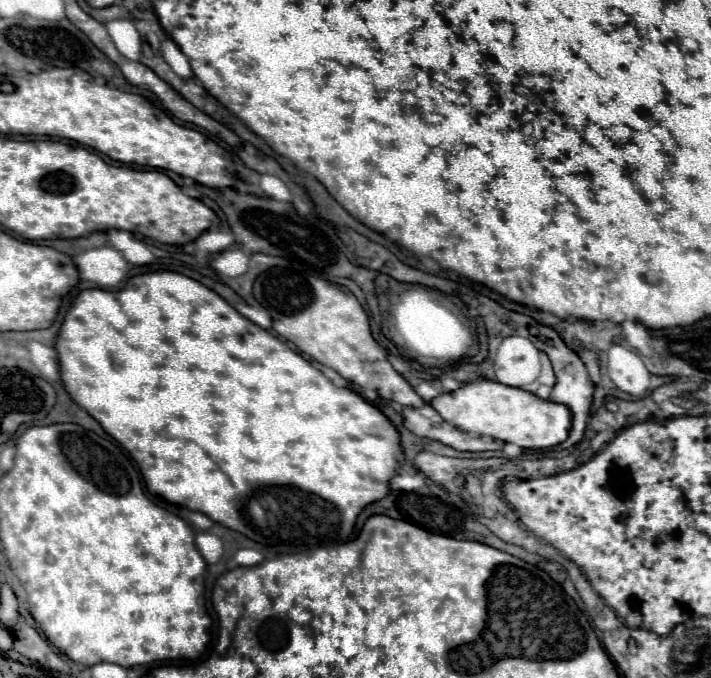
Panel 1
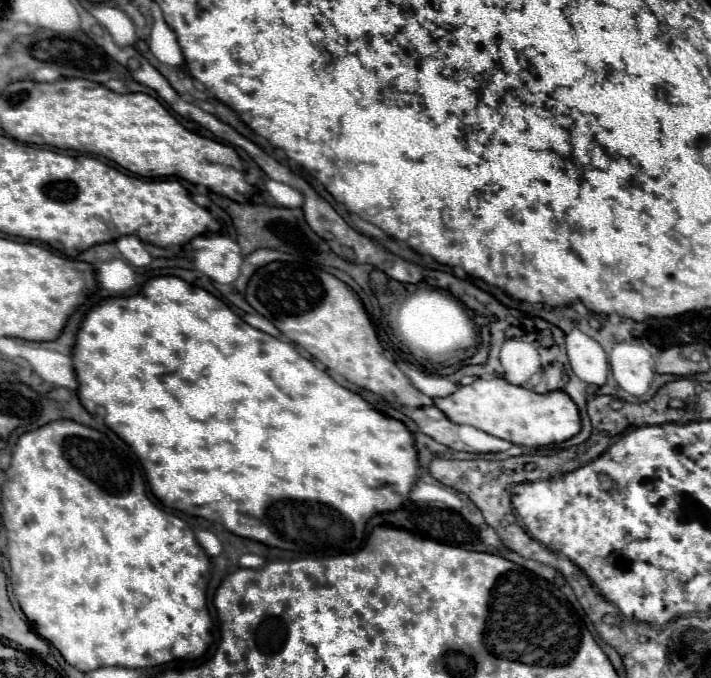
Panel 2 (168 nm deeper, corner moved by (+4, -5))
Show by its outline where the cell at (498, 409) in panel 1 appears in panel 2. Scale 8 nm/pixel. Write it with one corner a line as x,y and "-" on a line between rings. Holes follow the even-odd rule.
478,377
472,385
460,385
456,393
434,399
434,405
452,423
472,425
488,435
524,447
546,447
552,443
562,443
580,431
580,415
568,395
564,395
562,391
540,395
536,391
510,385
502,377

